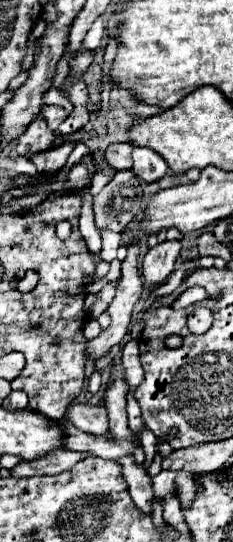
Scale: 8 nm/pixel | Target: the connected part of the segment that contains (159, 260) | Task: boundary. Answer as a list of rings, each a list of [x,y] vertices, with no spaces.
[[[162,242],[156,248],[152,248],[144,260],[142,260],[142,276],[148,284],[158,286],[164,284],[170,272],[174,270],[174,262],[180,256],[180,242]]]

